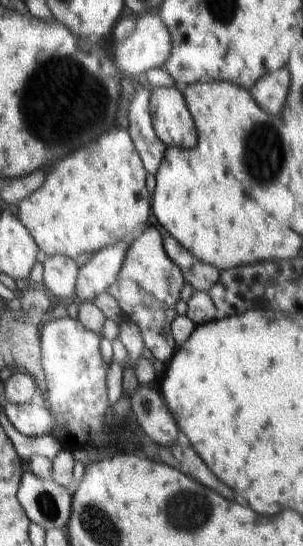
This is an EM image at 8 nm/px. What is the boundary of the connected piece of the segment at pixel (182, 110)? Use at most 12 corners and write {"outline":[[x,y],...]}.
{"outline":[[179,87],[151,88],[153,128],[166,147],[198,143]]}

